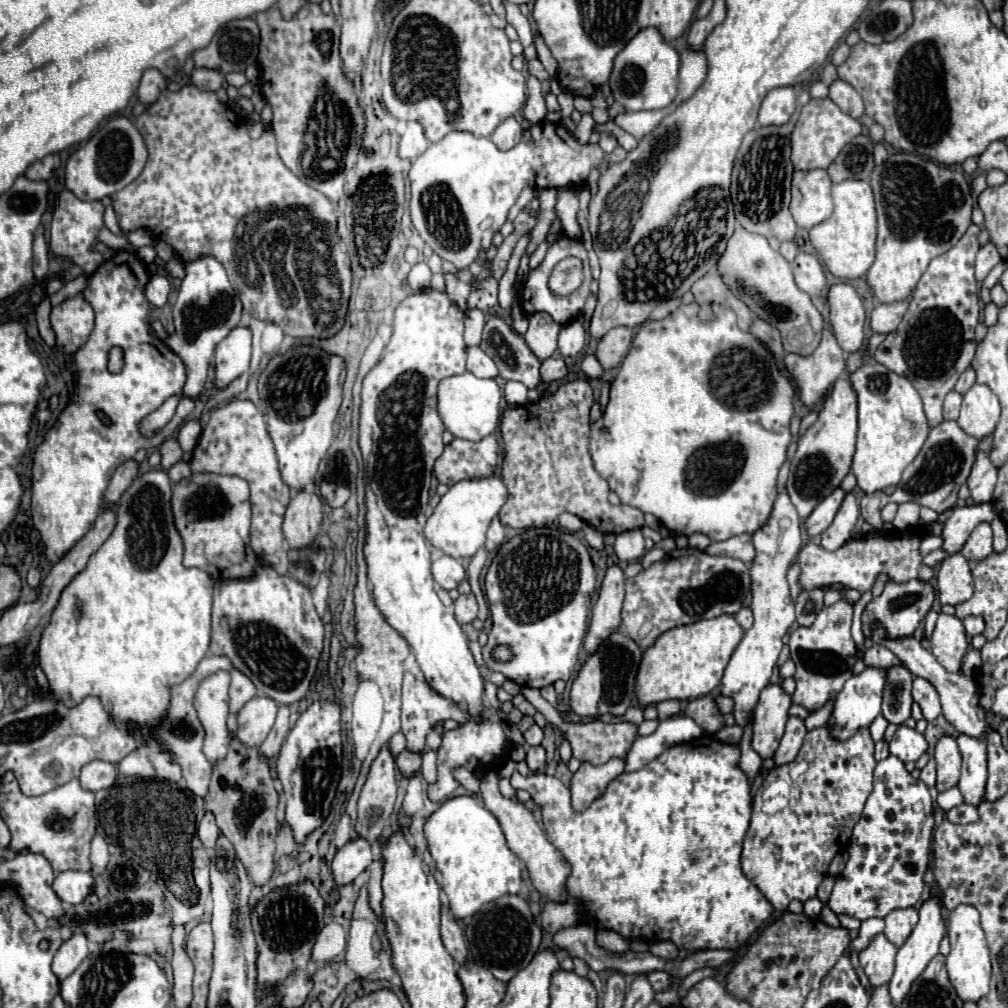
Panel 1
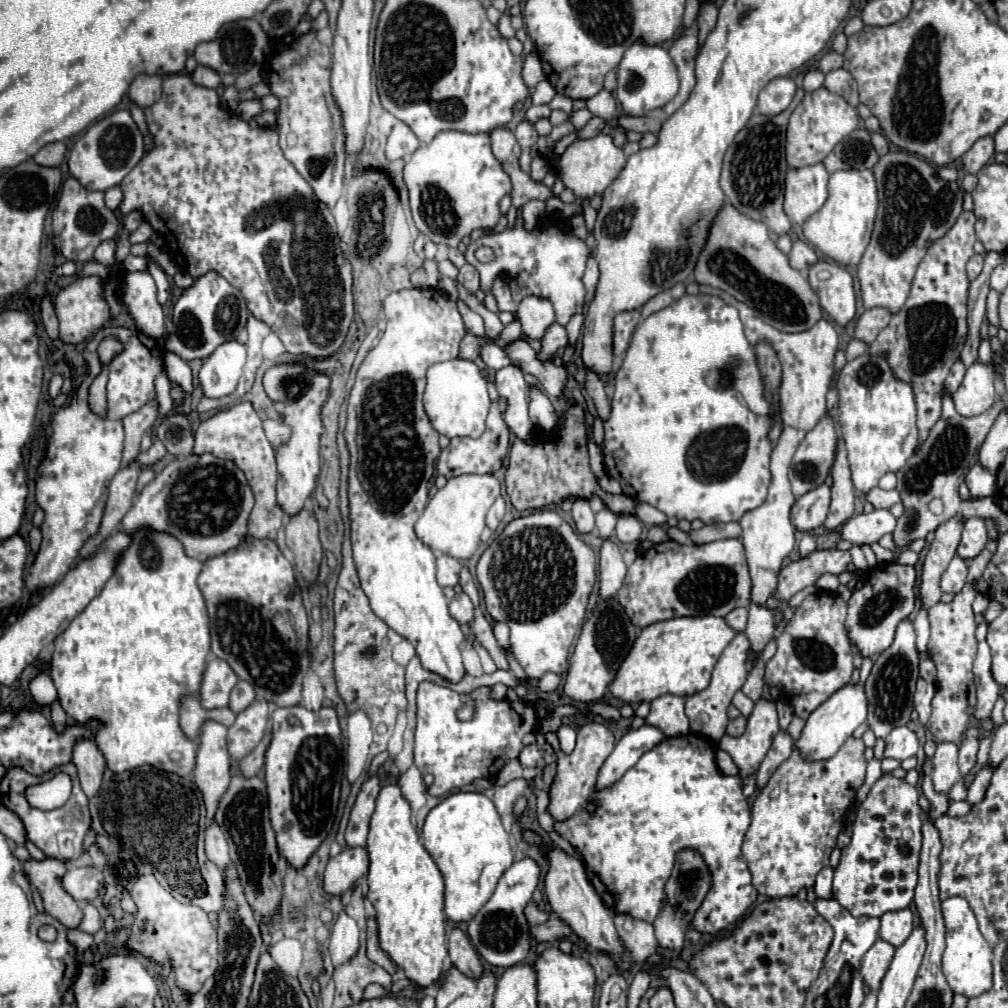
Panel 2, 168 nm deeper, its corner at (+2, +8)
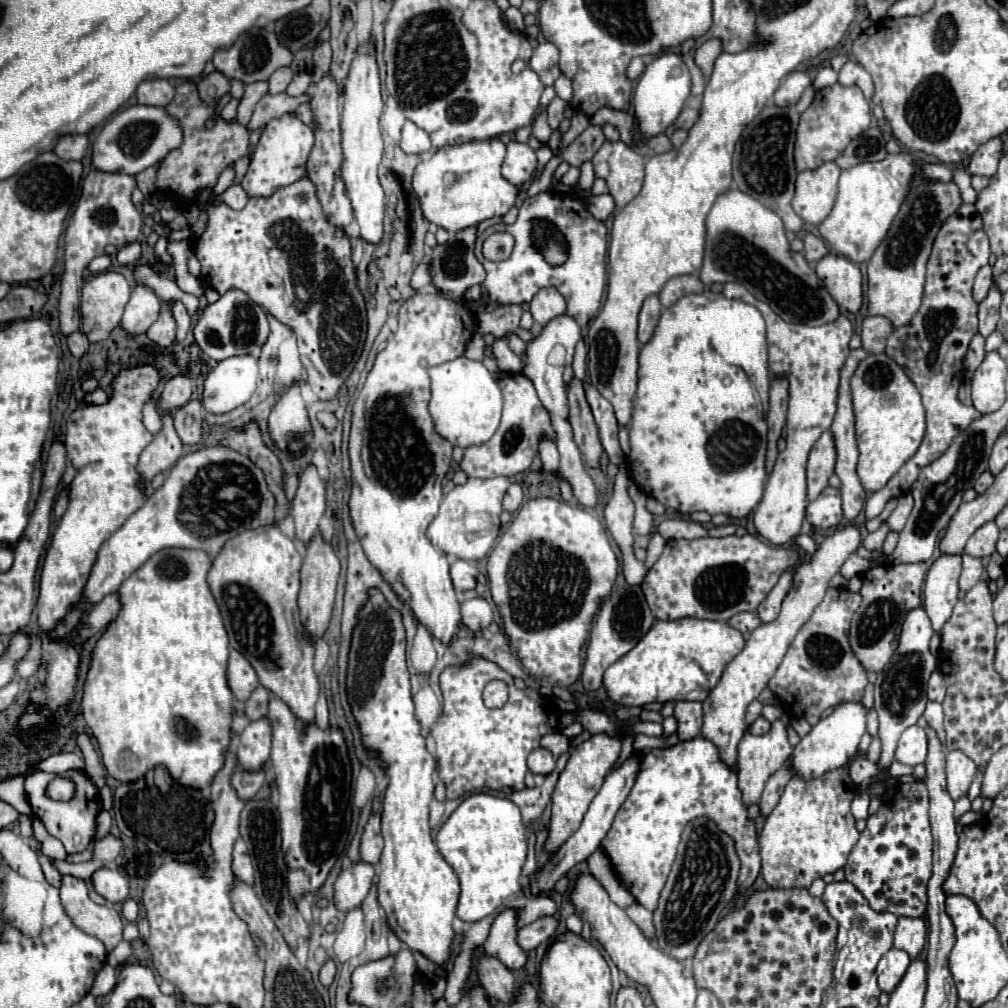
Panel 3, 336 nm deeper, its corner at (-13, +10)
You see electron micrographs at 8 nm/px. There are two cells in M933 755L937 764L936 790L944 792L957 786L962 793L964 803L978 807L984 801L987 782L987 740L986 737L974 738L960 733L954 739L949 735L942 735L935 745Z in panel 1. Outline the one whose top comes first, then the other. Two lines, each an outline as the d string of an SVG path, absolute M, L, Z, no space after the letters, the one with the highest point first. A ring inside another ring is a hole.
M960 733L955 739L962 756L958 789L964 803L978 807L984 801L987 782L987 740Z
M942 735L936 743L933 755L937 764L936 790L944 792L958 785L961 776L962 756L956 740Z

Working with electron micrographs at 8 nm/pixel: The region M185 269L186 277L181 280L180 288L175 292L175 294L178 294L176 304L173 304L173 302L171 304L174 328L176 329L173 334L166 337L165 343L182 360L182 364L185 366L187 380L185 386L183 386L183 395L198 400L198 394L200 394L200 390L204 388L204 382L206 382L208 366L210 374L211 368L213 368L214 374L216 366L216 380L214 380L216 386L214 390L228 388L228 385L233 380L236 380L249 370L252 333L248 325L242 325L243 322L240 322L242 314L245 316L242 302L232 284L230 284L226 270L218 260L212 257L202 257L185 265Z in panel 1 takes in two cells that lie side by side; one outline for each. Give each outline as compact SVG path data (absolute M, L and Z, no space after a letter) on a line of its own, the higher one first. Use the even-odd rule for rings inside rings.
M202 257L185 265L185 269L186 277L181 280L180 288L175 292L175 294L178 294L176 304L173 304L173 302L171 304L174 328L176 329L173 334L166 337L165 343L182 360L182 364L185 366L187 380L185 386L183 386L183 395L198 400L198 394L200 394L200 390L204 388L204 382L206 382L208 366L211 374L217 344L222 342L234 328L242 326L243 322L240 322L240 318L242 318L242 314L245 316L245 312L238 293L230 284L226 270L218 260L212 257Z
M248 325L234 328L216 347L213 374L216 366L214 390L224 390L250 367L252 333Z

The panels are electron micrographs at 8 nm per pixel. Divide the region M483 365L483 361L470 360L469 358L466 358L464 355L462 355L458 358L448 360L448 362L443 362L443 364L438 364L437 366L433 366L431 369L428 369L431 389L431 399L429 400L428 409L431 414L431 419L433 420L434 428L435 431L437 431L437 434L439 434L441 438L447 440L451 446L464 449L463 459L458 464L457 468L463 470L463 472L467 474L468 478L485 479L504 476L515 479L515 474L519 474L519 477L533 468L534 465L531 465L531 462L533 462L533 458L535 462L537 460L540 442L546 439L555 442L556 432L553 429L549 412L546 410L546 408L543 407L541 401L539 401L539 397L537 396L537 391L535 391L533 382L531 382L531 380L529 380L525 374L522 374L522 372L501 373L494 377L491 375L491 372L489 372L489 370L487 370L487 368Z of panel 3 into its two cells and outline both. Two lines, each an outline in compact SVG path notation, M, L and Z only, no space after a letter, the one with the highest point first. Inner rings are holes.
M464 355L428 369L431 399L428 409L435 431L458 448L467 448L488 442L495 434L502 415L503 395L483 361L470 360Z
M522 372L501 373L494 378L504 400L501 421L488 442L464 448L463 459L457 468L463 470L468 478L485 479L504 476L515 479L515 474L519 474L519 477L533 468L534 465L531 465L531 462L533 458L536 462L542 440L556 441L551 416L539 401L533 382Z

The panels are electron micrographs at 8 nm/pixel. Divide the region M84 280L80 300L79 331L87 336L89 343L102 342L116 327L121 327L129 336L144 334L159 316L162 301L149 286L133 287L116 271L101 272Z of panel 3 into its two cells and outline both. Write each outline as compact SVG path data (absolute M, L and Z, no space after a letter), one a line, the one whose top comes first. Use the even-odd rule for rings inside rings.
M116 271L101 272L89 276L84 280L80 300L80 328L79 331L87 336L89 343L102 342L109 338L114 328L120 327L124 308L129 302L133 286Z
M149 286L133 287L129 302L124 308L120 327L129 336L144 334L159 316L162 301Z

